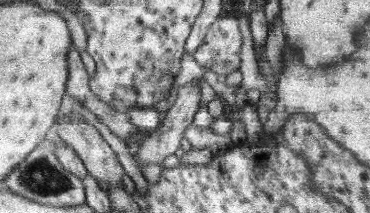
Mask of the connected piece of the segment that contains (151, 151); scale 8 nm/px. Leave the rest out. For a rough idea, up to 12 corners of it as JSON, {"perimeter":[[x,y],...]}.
{"perimeter":[[198,80],[176,102],[135,154],[159,163],[177,153],[201,105]]}

